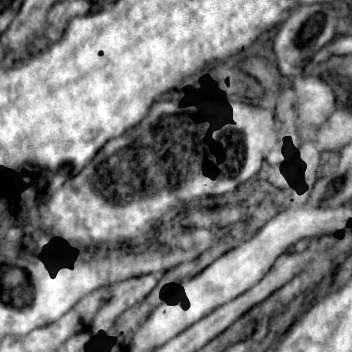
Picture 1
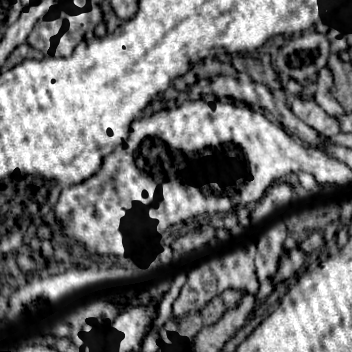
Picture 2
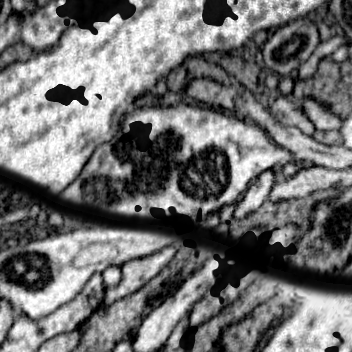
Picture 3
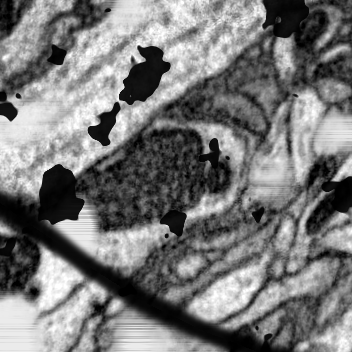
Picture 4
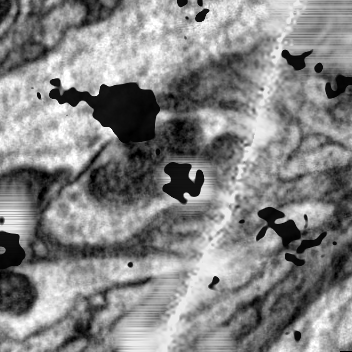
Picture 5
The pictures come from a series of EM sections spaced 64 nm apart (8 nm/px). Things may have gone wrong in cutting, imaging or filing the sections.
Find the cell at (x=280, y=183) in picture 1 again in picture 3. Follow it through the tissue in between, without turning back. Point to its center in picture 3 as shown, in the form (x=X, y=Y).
(x=306, y=181)

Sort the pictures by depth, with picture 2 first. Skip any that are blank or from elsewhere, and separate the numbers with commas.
2, 3, 5, 1, 4

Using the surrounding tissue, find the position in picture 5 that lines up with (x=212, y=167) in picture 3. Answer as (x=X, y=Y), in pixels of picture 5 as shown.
(x=226, y=155)

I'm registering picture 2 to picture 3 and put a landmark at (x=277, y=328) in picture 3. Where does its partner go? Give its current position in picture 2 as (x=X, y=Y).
(x=252, y=338)

